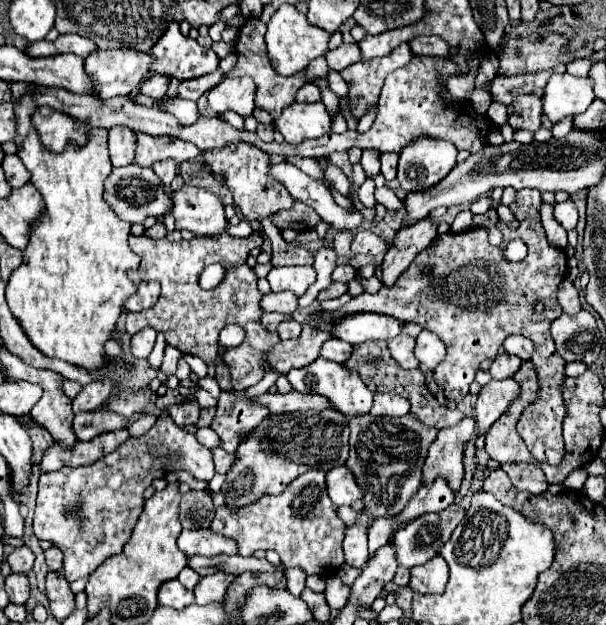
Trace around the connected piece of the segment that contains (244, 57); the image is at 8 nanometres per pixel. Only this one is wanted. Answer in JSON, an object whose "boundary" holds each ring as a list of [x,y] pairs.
{"boundary":[[[250,18],[250,20],[246,20],[240,26],[240,30],[238,30],[238,42],[236,42],[238,64],[234,66],[232,72],[228,72],[228,76],[252,76],[254,82],[256,82],[256,106],[262,108],[262,110],[268,110],[270,116],[276,120],[280,116],[280,112],[294,102],[294,94],[296,94],[296,90],[302,84],[310,82],[314,76],[326,76],[328,64],[326,64],[326,58],[320,56],[318,60],[310,62],[308,70],[298,72],[294,76],[280,76],[270,66],[268,52],[266,52],[266,44],[264,44],[264,34],[266,34],[266,24],[262,20],[258,20],[258,18]]]}

